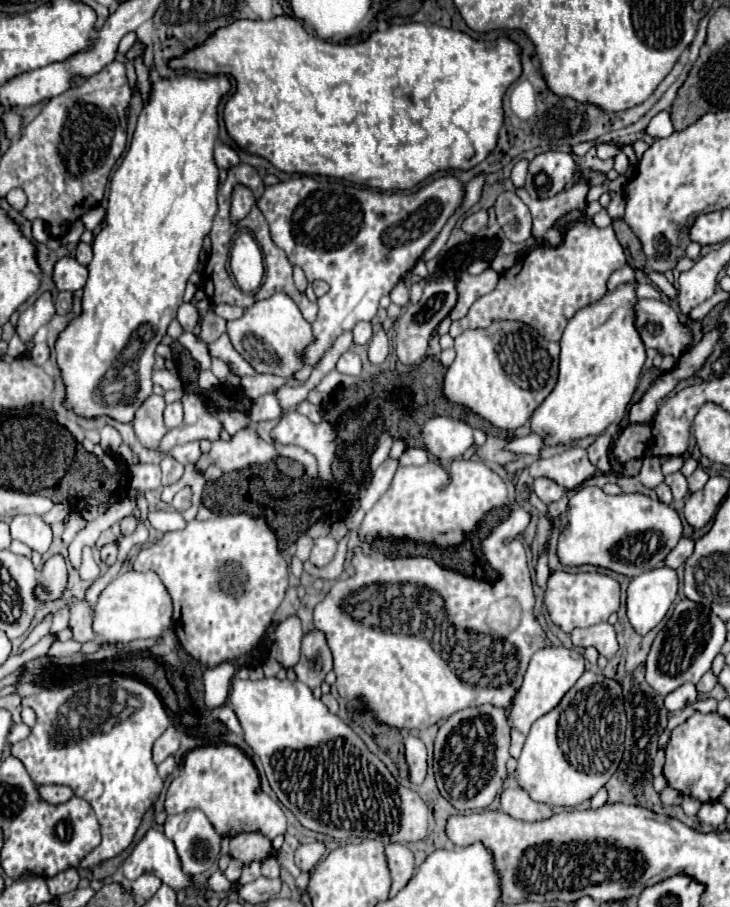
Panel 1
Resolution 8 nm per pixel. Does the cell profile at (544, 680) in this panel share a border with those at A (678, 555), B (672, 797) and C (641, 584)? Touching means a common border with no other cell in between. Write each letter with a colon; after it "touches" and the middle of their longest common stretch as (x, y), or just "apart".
A: apart
B: apart
C: apart

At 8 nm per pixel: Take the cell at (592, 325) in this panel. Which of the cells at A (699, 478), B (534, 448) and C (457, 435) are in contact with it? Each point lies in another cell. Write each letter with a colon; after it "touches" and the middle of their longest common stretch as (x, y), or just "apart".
A: apart
B: touches (542, 438)
C: apart

